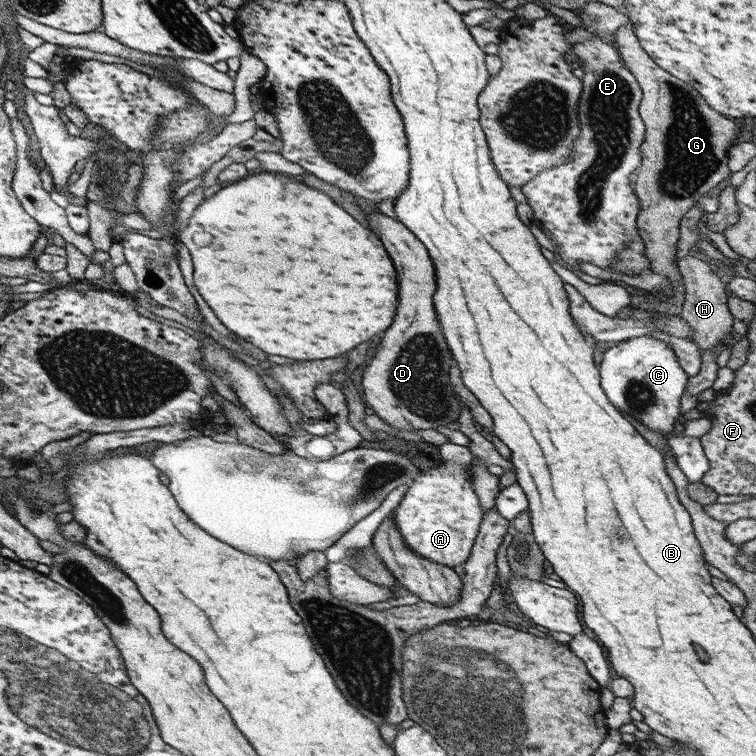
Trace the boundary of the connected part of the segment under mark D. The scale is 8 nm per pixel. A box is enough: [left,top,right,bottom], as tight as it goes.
[361,212,461,432]

